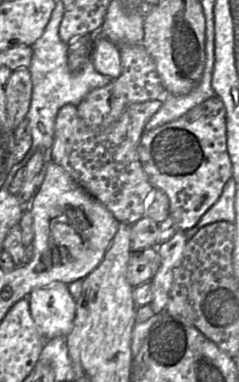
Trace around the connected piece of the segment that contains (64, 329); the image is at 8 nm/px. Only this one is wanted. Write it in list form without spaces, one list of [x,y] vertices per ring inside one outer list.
[[[53,283],[34,289],[28,296],[31,316],[46,340],[65,337],[71,332],[76,315],[76,299],[71,295],[68,284]]]

